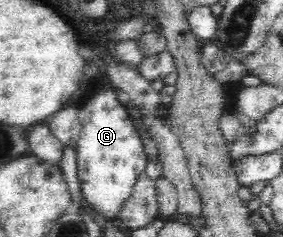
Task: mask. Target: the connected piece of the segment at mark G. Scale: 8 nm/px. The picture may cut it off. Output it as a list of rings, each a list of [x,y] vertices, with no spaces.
[[[100,89],[79,108],[82,122],[77,144],[78,181],[84,201],[106,219],[116,219],[119,205],[130,195],[132,186],[147,165],[146,140],[136,127],[134,116],[122,105],[112,89]]]

